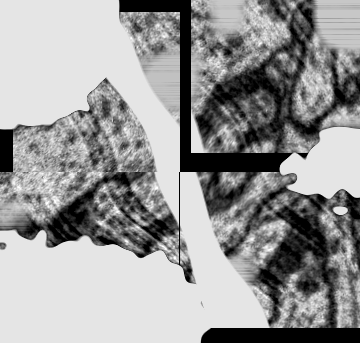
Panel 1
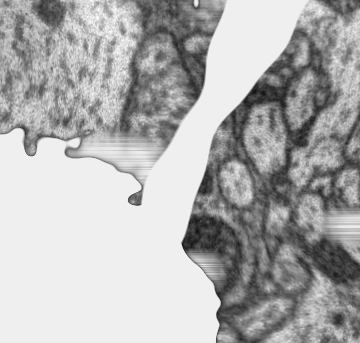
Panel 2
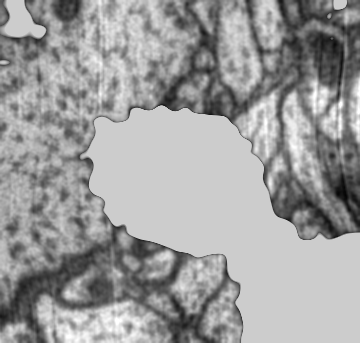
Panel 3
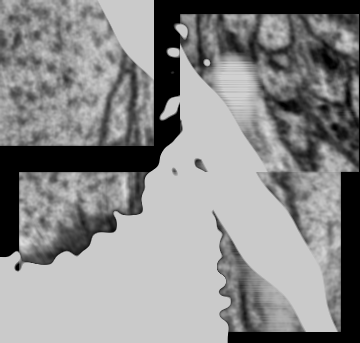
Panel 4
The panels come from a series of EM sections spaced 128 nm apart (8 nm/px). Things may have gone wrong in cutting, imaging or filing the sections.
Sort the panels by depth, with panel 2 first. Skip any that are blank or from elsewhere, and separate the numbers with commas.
2, 1, 3, 4

